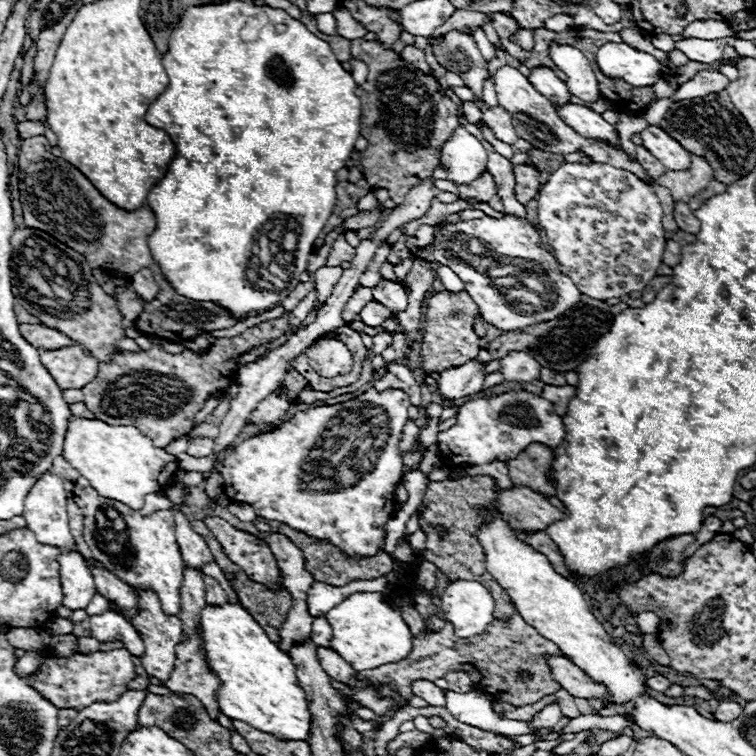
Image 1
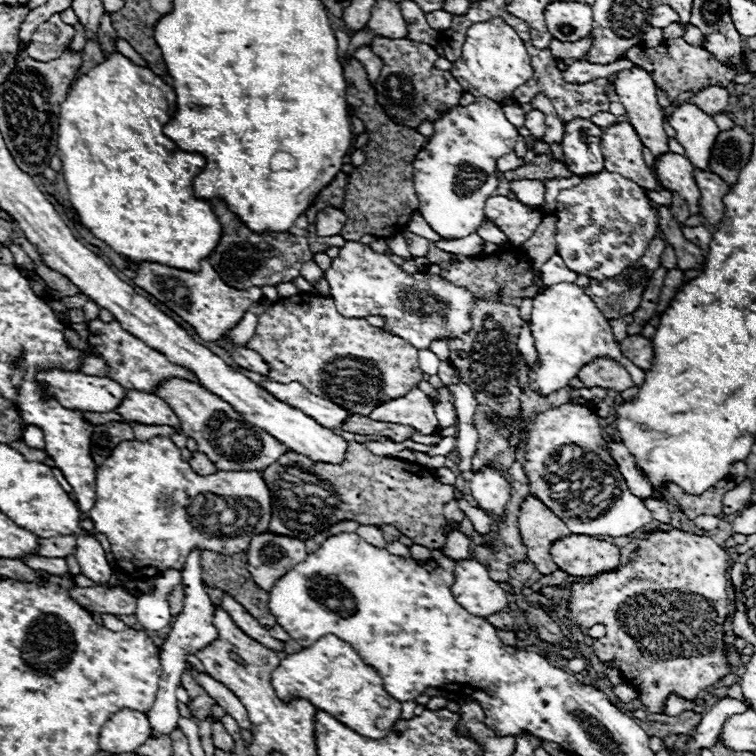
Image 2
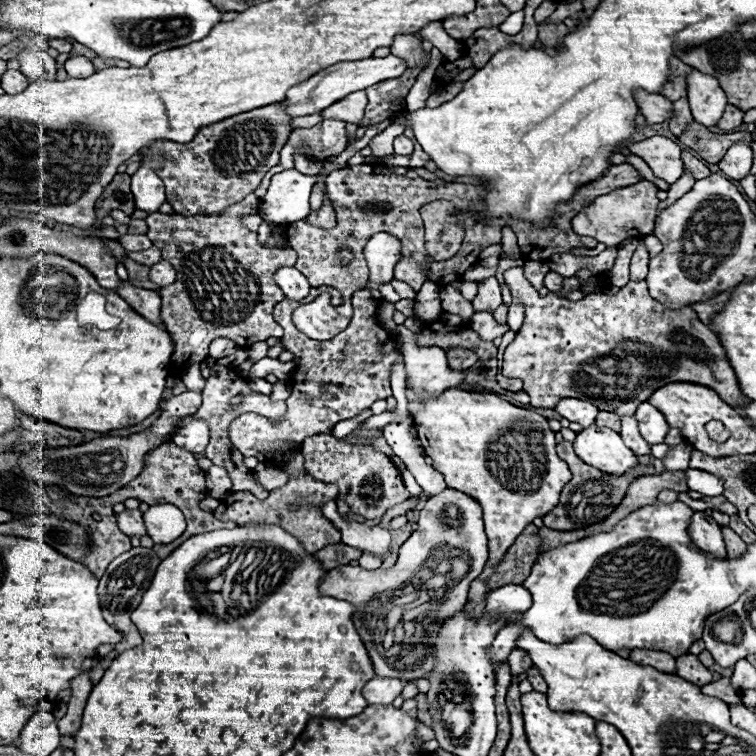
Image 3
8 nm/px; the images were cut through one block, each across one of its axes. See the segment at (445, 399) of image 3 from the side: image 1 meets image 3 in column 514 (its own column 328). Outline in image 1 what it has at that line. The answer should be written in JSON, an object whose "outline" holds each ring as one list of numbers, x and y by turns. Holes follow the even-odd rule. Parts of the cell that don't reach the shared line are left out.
{"outline":[[370,388,360,398,354,398,344,404,336,404,336,406,320,406,320,408,310,408,306,412,298,412,292,420,284,422,282,426,274,428,272,432,264,432,260,436,252,436,252,438,244,440,236,448,232,448,232,450,236,450,236,502,250,504,260,518,284,522,290,528,294,528,298,532,306,532,308,536,314,536,314,538,326,538,326,540,334,542,334,546,348,552,350,556,374,556,374,552,378,552,378,548,384,546,384,524,394,516,394,510,396,510,394,488,402,476,402,458,398,452,398,444,402,438,402,428,408,422,408,408,410,408,410,400,404,392,400,392,400,390,376,392,374,388]]}

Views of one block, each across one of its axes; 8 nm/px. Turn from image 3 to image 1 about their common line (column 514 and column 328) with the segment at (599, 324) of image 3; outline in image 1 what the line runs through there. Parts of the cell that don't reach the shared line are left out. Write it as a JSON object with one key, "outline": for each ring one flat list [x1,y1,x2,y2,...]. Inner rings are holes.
{"outline":[[336,266,336,268,318,268,314,272,314,284,316,284,316,292,318,292,318,300,316,300,316,306,324,306,324,302,328,300,328,296,332,294,332,288,334,284,338,282,338,278,342,276,342,268],[318,338,310,346,310,366,324,378,334,378,352,370,352,354,344,342]]}

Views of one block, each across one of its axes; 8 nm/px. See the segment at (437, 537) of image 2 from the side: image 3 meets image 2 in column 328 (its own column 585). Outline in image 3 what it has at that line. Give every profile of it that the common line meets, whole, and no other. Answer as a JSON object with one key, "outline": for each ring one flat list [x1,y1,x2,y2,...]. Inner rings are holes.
{"outline":[[560,442,556,446,556,450,558,450,558,456,568,462,574,478,562,490,560,504,552,512,548,512,544,516,544,526,552,528,552,530,578,530,578,528,586,528,586,526,592,526,592,524,600,522,602,518,606,518,622,502,622,498,624,498,626,488,630,486,630,482,634,478,638,478,638,476,644,474,644,466,638,466,630,474,614,478,614,476,608,476,608,474,604,474,604,472,600,472,596,468,590,468,588,464,584,464,582,460,578,460,578,456,574,454,574,448,572,448,570,442],[588,476,592,476,592,490,588,486,590,484]]}

